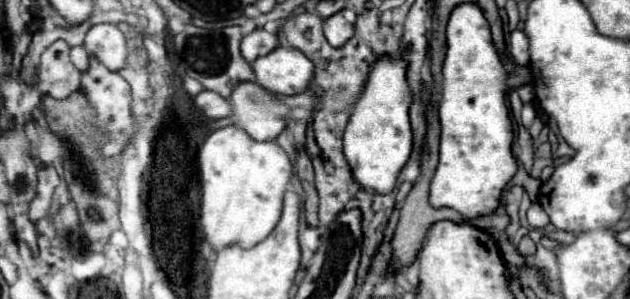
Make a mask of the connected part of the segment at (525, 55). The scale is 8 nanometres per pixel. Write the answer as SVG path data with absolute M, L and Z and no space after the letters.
M520 29L512 31L512 33L510 33L510 45L512 45L510 53L512 53L514 61L516 61L518 65L528 65L528 61L530 61L530 53L528 53L530 43L528 43L528 39L526 39L526 33L520 31Z

